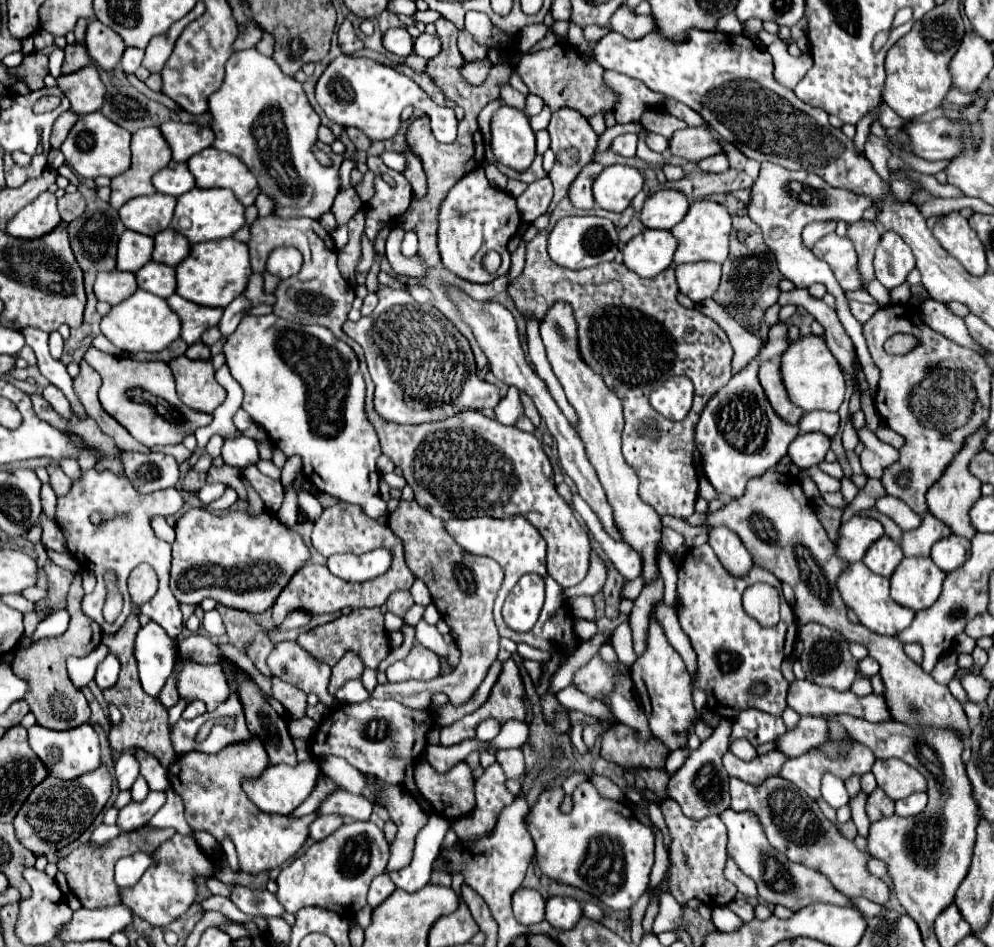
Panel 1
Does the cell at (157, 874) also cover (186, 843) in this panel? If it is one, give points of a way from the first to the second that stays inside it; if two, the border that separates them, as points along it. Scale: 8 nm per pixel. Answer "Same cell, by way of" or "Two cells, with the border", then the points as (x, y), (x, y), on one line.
Same cell, by way of (182, 866)

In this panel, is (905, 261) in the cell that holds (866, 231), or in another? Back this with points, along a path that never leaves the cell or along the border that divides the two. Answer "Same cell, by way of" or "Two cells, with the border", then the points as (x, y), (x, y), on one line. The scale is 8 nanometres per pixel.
Two cells, with the border (874, 277), (874, 255), (877, 246), (881, 241), (883, 231)

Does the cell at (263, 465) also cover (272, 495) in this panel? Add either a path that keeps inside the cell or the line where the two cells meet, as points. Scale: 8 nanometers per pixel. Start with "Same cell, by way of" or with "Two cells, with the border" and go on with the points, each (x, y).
Two cells, with the border (256, 464), (257, 468), (265, 476), (270, 476), (275, 480), (280, 480)

